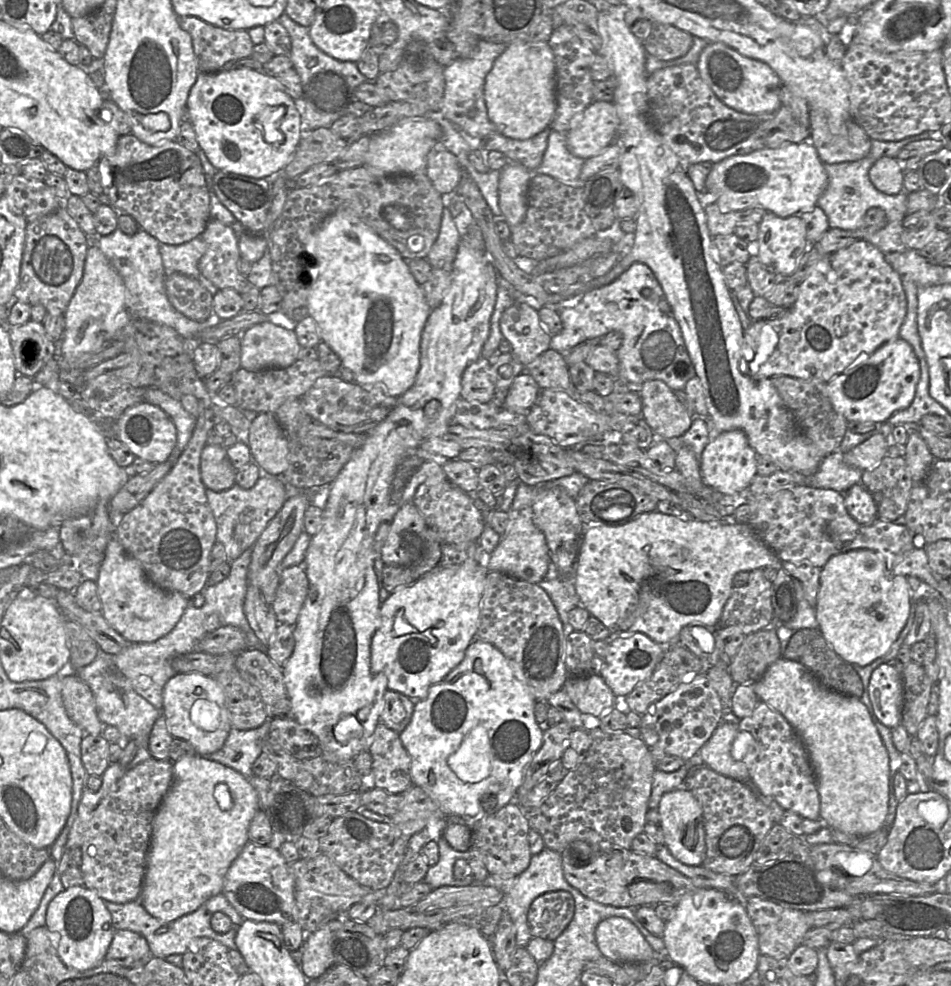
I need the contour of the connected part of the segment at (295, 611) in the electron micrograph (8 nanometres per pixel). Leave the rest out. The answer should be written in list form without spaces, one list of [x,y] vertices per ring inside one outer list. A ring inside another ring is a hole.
[[[303,565],[280,572],[275,599],[270,604],[278,623],[294,626],[307,596],[309,581]]]

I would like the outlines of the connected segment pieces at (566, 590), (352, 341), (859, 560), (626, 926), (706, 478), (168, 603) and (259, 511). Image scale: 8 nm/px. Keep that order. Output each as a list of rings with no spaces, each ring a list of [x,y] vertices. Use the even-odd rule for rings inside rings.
[[[550,561],[547,574],[538,585],[546,591],[555,606],[564,625],[566,640],[567,635],[574,631],[568,623],[569,612],[576,606],[582,606],[574,585],[574,572],[571,575],[561,575],[556,565]]]
[[[339,210],[325,219],[319,228],[306,239],[305,254],[312,264],[307,267],[307,301],[309,316],[317,325],[321,340],[324,341],[341,359],[342,367],[354,375],[354,382],[363,387],[381,387],[394,397],[399,397],[413,386],[420,367],[420,343],[422,332],[431,312],[421,286],[412,276],[406,260],[387,241],[380,237],[370,226],[355,216],[351,211]]]
[[[860,548],[832,556],[821,568],[815,606],[818,629],[834,651],[846,662],[866,666],[884,656],[907,623],[911,608],[911,589],[907,577],[888,572],[884,559],[874,550]]]
[[[609,917],[596,927],[595,940],[602,955],[619,963],[650,963],[655,952],[639,929],[623,917]]]
[[[734,429],[720,433],[706,445],[700,460],[703,482],[714,490],[726,495],[744,493],[757,474],[757,453],[750,446],[743,430]]]
[[[115,536],[109,541],[100,565],[97,591],[104,619],[133,644],[152,643],[167,635],[191,603],[183,594],[153,584],[141,564],[126,552]]]
[[[262,474],[250,489],[234,484],[220,492],[206,489],[205,495],[216,523],[216,541],[224,545],[228,561],[235,560],[245,550],[252,548],[287,499],[283,477],[269,474]]]

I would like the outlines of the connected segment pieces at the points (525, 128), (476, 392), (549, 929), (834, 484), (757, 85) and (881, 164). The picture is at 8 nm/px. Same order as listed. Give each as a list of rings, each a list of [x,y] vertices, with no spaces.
[[[515,41],[495,60],[484,84],[489,120],[506,137],[527,140],[549,128],[556,110],[556,68],[547,42]]]
[[[481,356],[464,370],[461,379],[461,397],[482,403],[490,402],[495,393],[491,360]]]
[[[567,891],[547,892],[538,896],[528,912],[532,936],[556,940],[571,922],[574,912],[574,898]]]
[[[834,451],[821,461],[814,473],[806,475],[805,485],[845,493],[853,485],[861,484],[863,471],[847,465],[843,454]]]
[[[708,43],[696,68],[701,78],[728,107],[745,114],[770,114],[782,107],[781,79],[765,63],[745,57],[722,43]]]
[[[882,157],[869,170],[869,178],[874,187],[887,195],[904,191],[903,164],[895,158]]]

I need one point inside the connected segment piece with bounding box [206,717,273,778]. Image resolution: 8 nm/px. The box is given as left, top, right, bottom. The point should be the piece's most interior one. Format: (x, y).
(242, 747)

